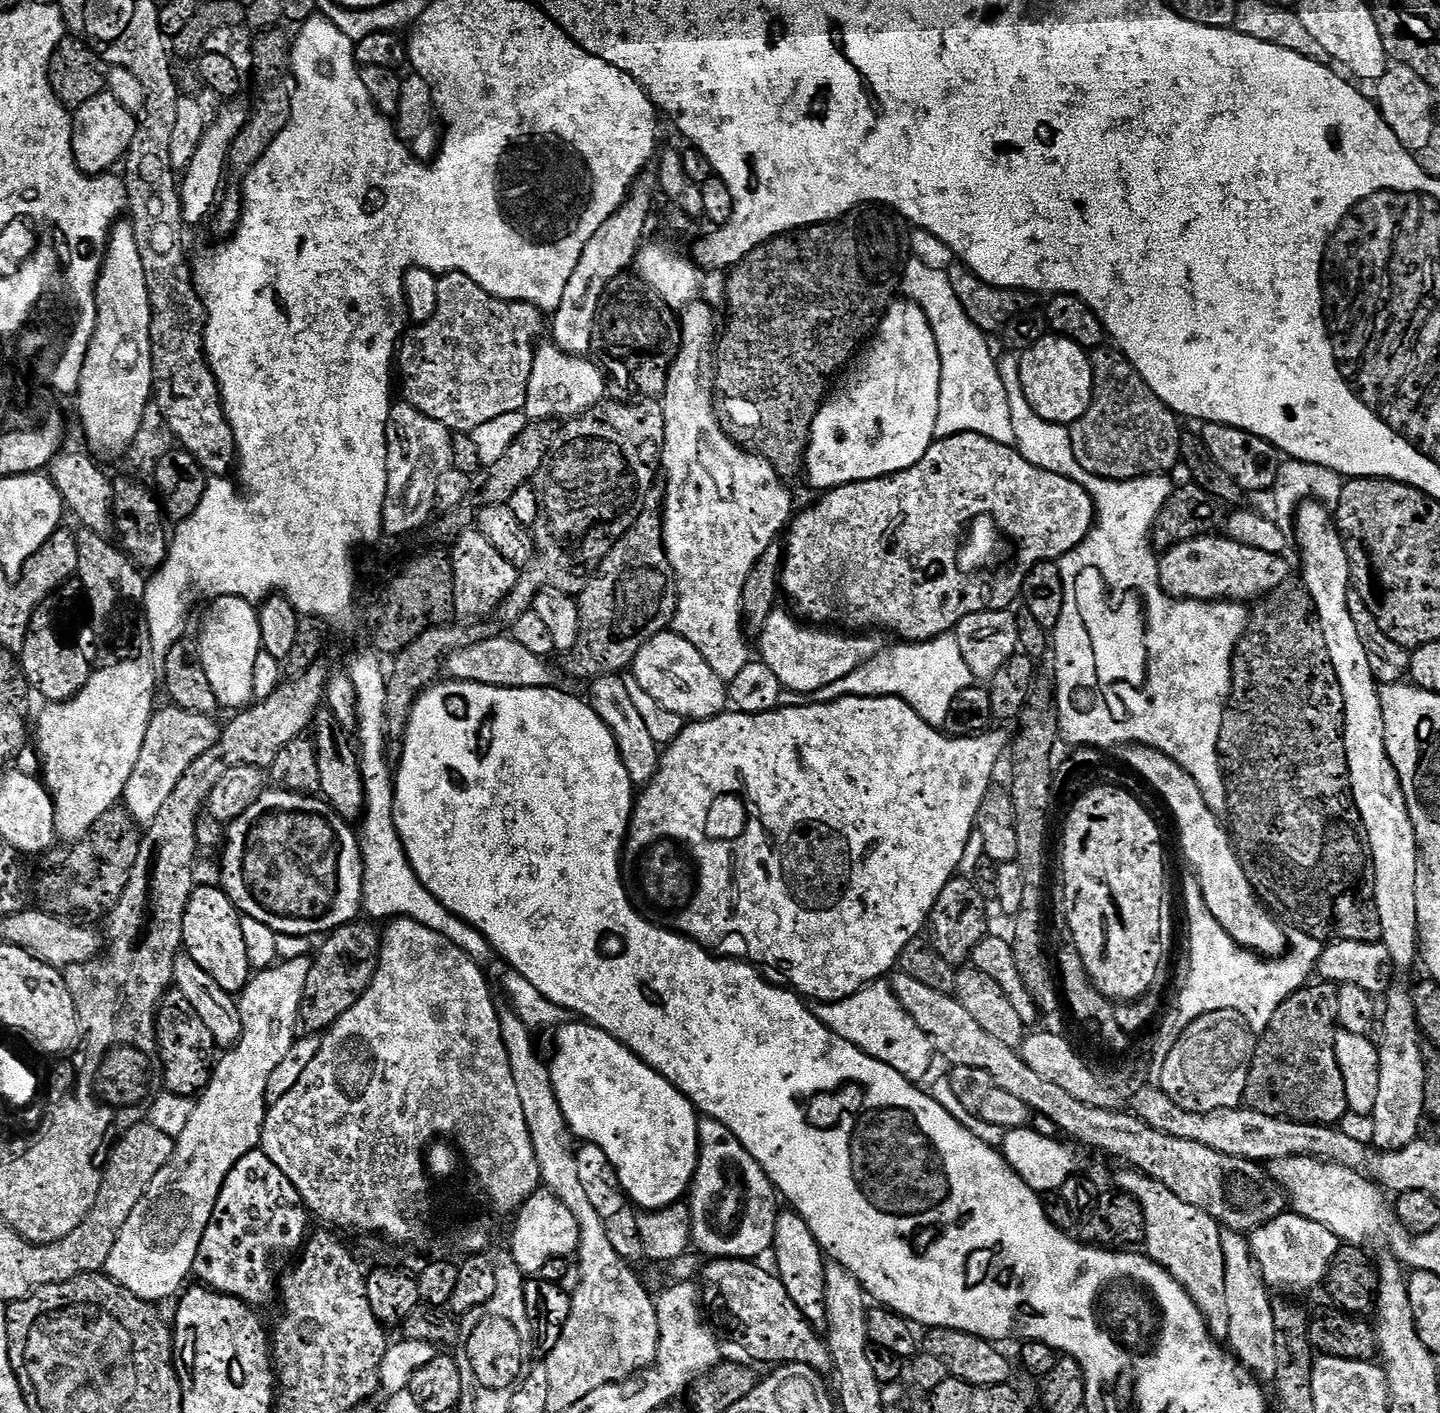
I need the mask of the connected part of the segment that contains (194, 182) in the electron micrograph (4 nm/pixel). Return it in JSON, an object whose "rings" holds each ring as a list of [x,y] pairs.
{"rings":[[[228,102],[224,109],[216,116],[216,121],[205,127],[202,138],[198,142],[198,148],[194,150],[194,158],[190,158],[188,167],[179,181],[180,201],[182,202],[182,214],[185,225],[200,224],[213,215],[221,195],[220,183],[224,180],[224,172],[228,168],[228,151],[234,142],[234,138],[242,130],[242,126],[248,120],[249,109],[240,104]]]}

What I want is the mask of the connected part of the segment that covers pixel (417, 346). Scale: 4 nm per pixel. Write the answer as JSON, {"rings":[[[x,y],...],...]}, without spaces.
{"rings":[[[443,273],[438,279],[438,310],[434,310],[434,318],[413,327],[398,348],[398,368],[404,371],[403,399],[422,414],[445,424],[453,433],[471,434],[492,418],[521,411],[536,357],[536,335],[543,324],[545,327],[545,317],[532,304],[524,304],[521,300],[499,300],[482,290],[482,286],[466,274]]]}

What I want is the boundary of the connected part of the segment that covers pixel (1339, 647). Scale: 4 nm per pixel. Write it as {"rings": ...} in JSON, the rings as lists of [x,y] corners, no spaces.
{"rings":[[[1305,502],[1296,509],[1294,513],[1294,525],[1296,524],[1296,540],[1294,536],[1294,544],[1300,547],[1300,564],[1304,567],[1302,579],[1304,584],[1310,590],[1310,598],[1314,598],[1314,606],[1318,614],[1318,622],[1322,626],[1322,634],[1326,638],[1326,650],[1330,650],[1330,662],[1334,666],[1334,674],[1338,674],[1338,686],[1342,686],[1342,698],[1344,699],[1344,745],[1346,746],[1346,762],[1348,763],[1348,773],[1350,774],[1350,786],[1352,787],[1352,797],[1354,798],[1354,806],[1358,806],[1358,814],[1362,818],[1362,822],[1366,826],[1366,834],[1370,842],[1370,850],[1372,851],[1372,861],[1374,862],[1374,878],[1376,879],[1376,909],[1378,910],[1378,922],[1382,926],[1382,934],[1379,943],[1386,946],[1386,950],[1390,954],[1393,965],[1397,969],[1408,968],[1412,963],[1417,963],[1418,953],[1420,952],[1420,931],[1418,930],[1418,910],[1416,902],[1418,899],[1418,884],[1416,888],[1416,875],[1422,872],[1422,857],[1420,854],[1420,843],[1416,841],[1416,831],[1414,830],[1414,822],[1410,822],[1410,814],[1406,806],[1406,798],[1400,789],[1400,779],[1394,770],[1394,766],[1390,762],[1390,758],[1386,754],[1386,730],[1384,729],[1384,719],[1382,718],[1382,702],[1380,701],[1380,688],[1377,685],[1374,674],[1370,670],[1370,658],[1366,658],[1366,646],[1362,646],[1362,634],[1358,634],[1358,626],[1354,626],[1354,618],[1350,618],[1350,602],[1348,594],[1352,583],[1352,575],[1350,574],[1350,566],[1348,565],[1348,555],[1344,549],[1344,543],[1340,537],[1340,533],[1336,530],[1335,523],[1330,522],[1330,512],[1325,505],[1319,502]]]}

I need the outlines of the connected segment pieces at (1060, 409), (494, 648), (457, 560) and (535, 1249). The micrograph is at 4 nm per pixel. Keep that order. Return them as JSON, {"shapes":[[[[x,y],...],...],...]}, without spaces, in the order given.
{"shapes":[[[[1047,334],[1036,345],[1026,349],[1020,359],[1022,390],[1026,390],[1026,402],[1030,402],[1034,414],[1046,418],[1051,424],[1072,425],[1075,420],[1082,418],[1092,401],[1092,362],[1089,353],[1065,336]]],[[[485,635],[474,646],[466,646],[462,650],[452,652],[443,657],[442,668],[451,679],[498,686],[499,688],[555,688],[561,682],[560,676],[548,665],[545,657],[525,650],[521,644],[514,642],[511,635]]],[[[465,530],[460,533],[456,544],[450,551],[454,570],[454,594],[456,595],[457,613],[469,612],[469,617],[488,616],[499,609],[500,603],[511,594],[518,579],[518,570],[480,532]]],[[[538,1190],[515,1213],[516,1225],[512,1228],[512,1252],[525,1274],[536,1274],[548,1259],[571,1257],[580,1247],[580,1227],[570,1210],[553,1193]]]]}

